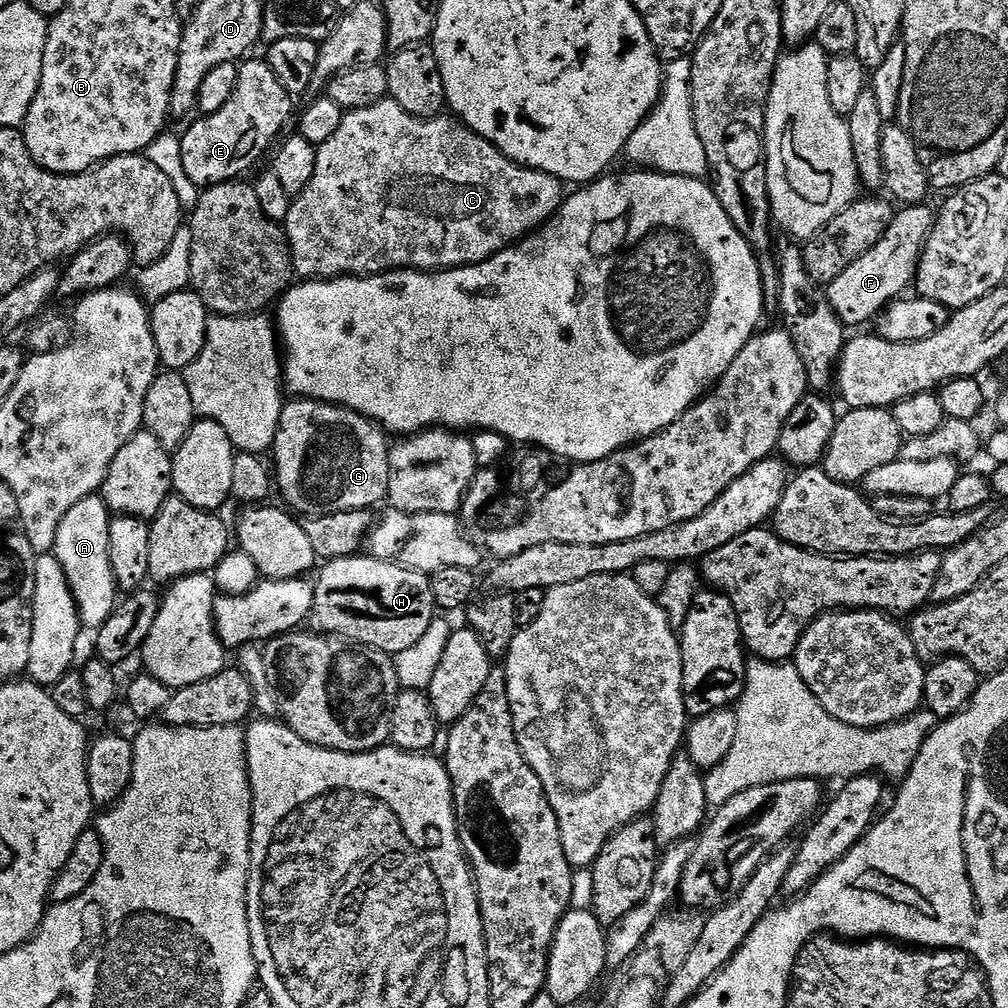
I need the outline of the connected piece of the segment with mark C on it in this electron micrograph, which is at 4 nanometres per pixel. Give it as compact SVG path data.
M385 98L369 104L367 108L345 111L344 120L336 133L325 144L319 145L312 180L304 191L293 199L288 209L286 231L292 246L292 266L300 278L339 278L342 276L367 276L390 272L401 268L417 270L443 270L462 268L465 264L480 264L536 231L541 224L552 219L562 204L561 181L539 168L529 168L516 163L495 148L486 138L482 138L463 120L452 114L441 114L431 118L412 116L396 100Z

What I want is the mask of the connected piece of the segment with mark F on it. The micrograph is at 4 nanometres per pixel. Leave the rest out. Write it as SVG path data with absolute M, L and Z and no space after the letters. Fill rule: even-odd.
M904 206L899 210L900 213L897 211L891 217L892 225L883 229L880 241L827 285L826 295L830 306L849 329L859 329L859 324L866 323L871 316L879 317L893 301L903 297L907 293L904 291L913 283L924 241L932 230L934 212L928 206Z

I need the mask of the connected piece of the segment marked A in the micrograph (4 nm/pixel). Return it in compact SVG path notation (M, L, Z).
M96 494L88 496L65 514L53 544L53 553L62 565L79 607L81 623L91 630L98 630L104 624L118 600L116 579L109 560L109 519L110 512L103 499Z

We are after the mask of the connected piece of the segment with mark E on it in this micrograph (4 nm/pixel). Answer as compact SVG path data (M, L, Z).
M245 59L239 65L236 89L231 98L216 112L201 115L201 120L185 134L184 141L180 144L180 160L184 163L184 172L199 186L211 186L224 180L243 177L243 172L271 146L272 139L283 130L284 123L292 112L293 97L284 89L271 66L263 59L252 59Z

